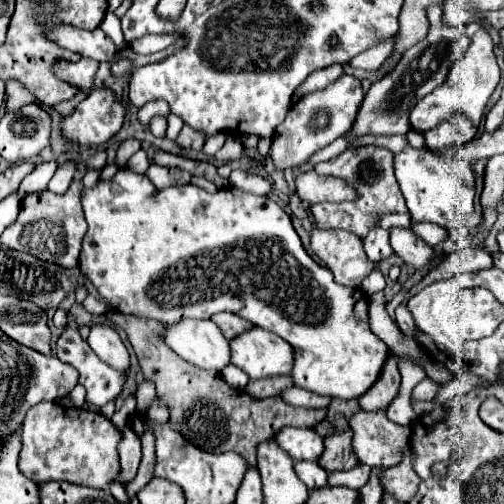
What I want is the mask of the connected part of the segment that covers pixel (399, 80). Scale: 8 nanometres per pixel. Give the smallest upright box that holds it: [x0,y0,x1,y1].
[350,5,470,135]

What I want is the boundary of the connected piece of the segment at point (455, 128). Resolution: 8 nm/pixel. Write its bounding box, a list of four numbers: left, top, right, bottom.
[424,117,476,149]

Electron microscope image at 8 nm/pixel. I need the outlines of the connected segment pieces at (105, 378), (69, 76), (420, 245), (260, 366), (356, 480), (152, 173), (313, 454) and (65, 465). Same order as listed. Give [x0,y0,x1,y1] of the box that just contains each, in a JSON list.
[[56,327,126,407],[52,57,98,91],[390,227,434,269],[230,327,294,379],[328,465,370,489],[146,165,192,187],[274,427,324,461],[20,401,120,489]]

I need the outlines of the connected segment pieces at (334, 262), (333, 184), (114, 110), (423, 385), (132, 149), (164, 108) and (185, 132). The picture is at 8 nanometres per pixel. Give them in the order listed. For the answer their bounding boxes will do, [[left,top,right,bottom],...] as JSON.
[[310,229,374,287],[296,169,358,203],[62,87,124,145],[412,379,438,401],[116,141,140,167],[138,99,170,125],[176,123,206,151]]

